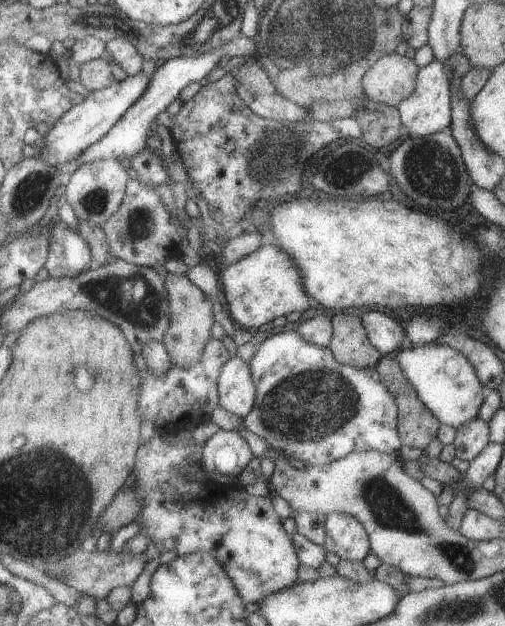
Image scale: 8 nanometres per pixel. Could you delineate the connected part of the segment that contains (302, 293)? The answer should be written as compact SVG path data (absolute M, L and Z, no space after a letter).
M268 244L246 259L222 268L222 286L233 318L244 328L262 327L282 315L308 311L312 296L298 260L278 244Z

